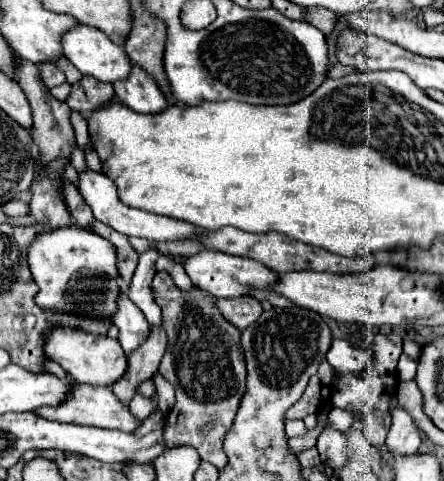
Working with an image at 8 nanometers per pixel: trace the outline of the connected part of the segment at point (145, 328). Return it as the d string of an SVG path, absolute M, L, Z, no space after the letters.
M126 294L120 296L118 312L112 322L120 328L118 342L122 344L122 350L126 354L132 354L132 350L136 350L136 346L144 344L150 334L148 320L144 318L144 314L140 314L140 310L136 310L136 306L128 300Z

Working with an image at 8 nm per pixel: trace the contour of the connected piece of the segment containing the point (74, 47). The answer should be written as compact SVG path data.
M76 24L74 28L70 28L68 32L62 34L62 54L82 72L82 74L90 74L102 82L116 82L128 76L130 70L130 58L124 52L124 48L116 46L104 32L86 26L86 24Z

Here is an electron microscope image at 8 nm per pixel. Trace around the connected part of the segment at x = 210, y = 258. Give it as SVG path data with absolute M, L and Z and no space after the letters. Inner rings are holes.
M202 250L194 256L188 256L182 260L184 270L192 278L192 282L210 292L212 296L224 296L224 298L238 298L246 296L252 288L270 288L276 282L276 272L268 270L264 264L250 260L250 258L240 258L224 252L212 252L212 250Z

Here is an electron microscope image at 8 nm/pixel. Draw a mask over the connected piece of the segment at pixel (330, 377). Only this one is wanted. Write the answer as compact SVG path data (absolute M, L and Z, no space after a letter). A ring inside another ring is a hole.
M324 360L318 368L318 372L310 378L302 398L290 406L285 418L290 420L302 420L308 414L318 414L320 408L326 404L328 398L328 384L330 384L330 394L334 386L334 368Z

